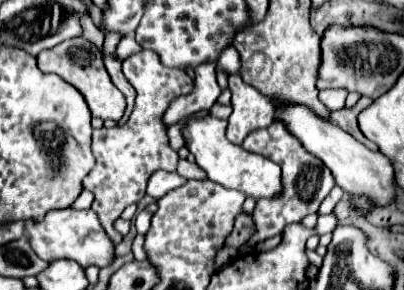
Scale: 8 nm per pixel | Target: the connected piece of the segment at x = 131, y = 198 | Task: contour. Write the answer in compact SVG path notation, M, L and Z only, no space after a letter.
M141 50L135 56L123 60L123 74L137 90L135 108L123 126L93 130L91 148L95 156L95 166L83 180L83 188L95 194L93 210L99 216L101 226L111 238L113 246L121 242L121 234L115 232L113 222L121 216L125 206L137 204L145 196L147 178L155 170L175 170L179 156L169 146L163 112L175 98L191 94L195 88L187 72L179 72L175 68L163 68L159 56L155 56L155 52L149 50Z

